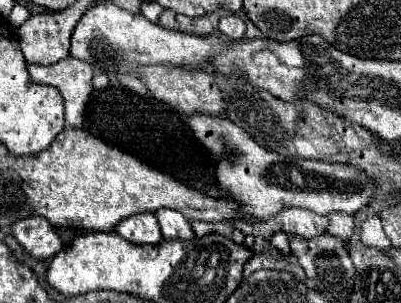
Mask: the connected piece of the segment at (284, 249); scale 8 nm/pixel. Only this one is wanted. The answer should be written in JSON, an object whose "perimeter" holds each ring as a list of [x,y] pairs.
{"perimeter":[[[275,233],[275,237],[271,237],[271,245],[277,247],[285,257],[293,257],[293,253],[289,249],[289,237],[285,233]]]}

